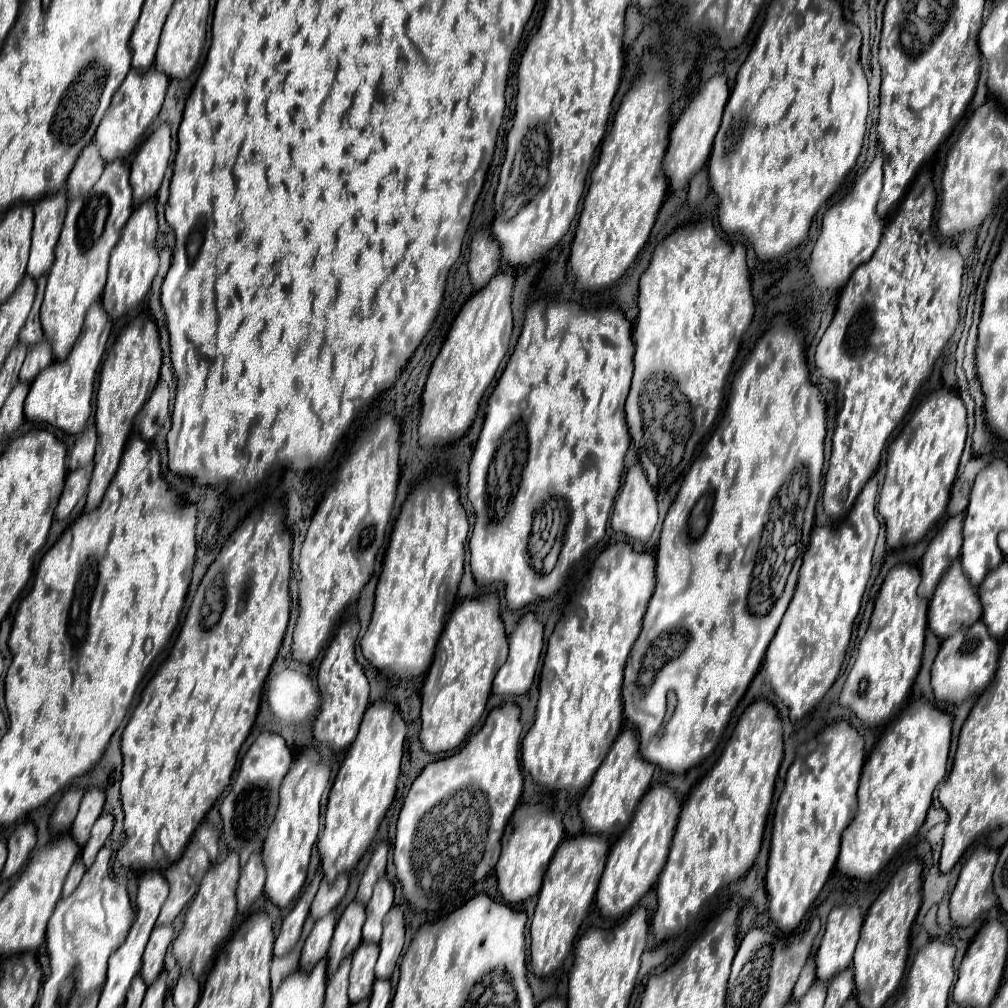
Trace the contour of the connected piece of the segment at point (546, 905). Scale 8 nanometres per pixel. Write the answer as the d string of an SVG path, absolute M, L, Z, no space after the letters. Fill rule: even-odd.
M587 832L563 840L551 858L545 872L543 886L539 890L539 900L535 916L531 922L531 964L537 976L549 976L573 948L577 930L593 902L605 858L609 852L609 842L603 836L591 836Z

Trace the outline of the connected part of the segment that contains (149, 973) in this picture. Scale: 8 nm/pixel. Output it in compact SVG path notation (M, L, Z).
M159 926L155 928L155 932L151 932L151 940L147 942L147 948L143 954L143 966L141 966L141 976L145 984L151 984L163 970L163 958L171 940L173 940L171 926Z

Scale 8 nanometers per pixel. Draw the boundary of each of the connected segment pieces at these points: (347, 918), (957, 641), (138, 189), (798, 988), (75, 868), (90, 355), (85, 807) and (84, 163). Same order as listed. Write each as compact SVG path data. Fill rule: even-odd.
M353 900L341 914L335 934L333 934L333 940L331 940L331 948L327 952L329 976L337 970L339 962L361 944L363 922L365 922L365 906L359 904L357 900Z
M979 620L973 626L959 628L953 636L945 638L931 668L931 688L937 700L963 702L969 696L979 696L995 676L999 660L999 642L989 636L985 624Z
M161 124L137 150L131 162L131 188L133 204L153 198L163 182L167 162L171 156L171 126Z
M811 954L811 956L807 958L801 974L799 974L799 980L797 980L795 988L793 988L793 1000L795 1000L795 1002L799 1002L799 998L807 992L807 988L813 984L813 980L815 980L815 956Z
M77 858L75 862L73 862L73 866L71 866L71 870L69 870L69 874L67 874L67 878L65 878L65 884L63 884L63 894L61 894L61 898L67 898L77 886L79 886L79 882L81 882L81 878L83 878L83 874L85 874L85 866L83 866L83 862L81 862L81 858Z
M93 302L87 310L83 332L77 338L73 350L63 362L51 362L39 376L31 382L27 404L25 404L25 418L47 422L67 434L77 434L85 426L89 414L91 414L91 394L93 394L93 382L95 372L101 364L101 356L107 344L111 332L111 320L107 312L103 312L101 302Z
M89 788L85 792L85 796L81 800L79 814L77 814L73 828L71 828L71 834L79 846L87 844L89 832L91 832L95 820L99 818L99 814L103 812L103 804L105 804L105 792L101 788Z
M95 142L87 144L87 148L83 148L83 152L79 154L79 160L75 162L75 168L71 170L71 176L67 178L69 198L75 198L75 196L89 192L95 186L95 182L99 180L103 166L105 164L99 156L97 144Z

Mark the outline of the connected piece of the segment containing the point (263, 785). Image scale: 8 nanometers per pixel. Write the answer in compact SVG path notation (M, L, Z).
M261 732L259 738L251 744L247 754L243 756L237 778L231 786L231 792L221 802L219 812L223 818L223 838L227 846L239 854L241 866L245 866L251 852L263 846L267 828L273 822L273 816L277 810L279 786L289 770L291 760L293 760L293 754L279 734Z

